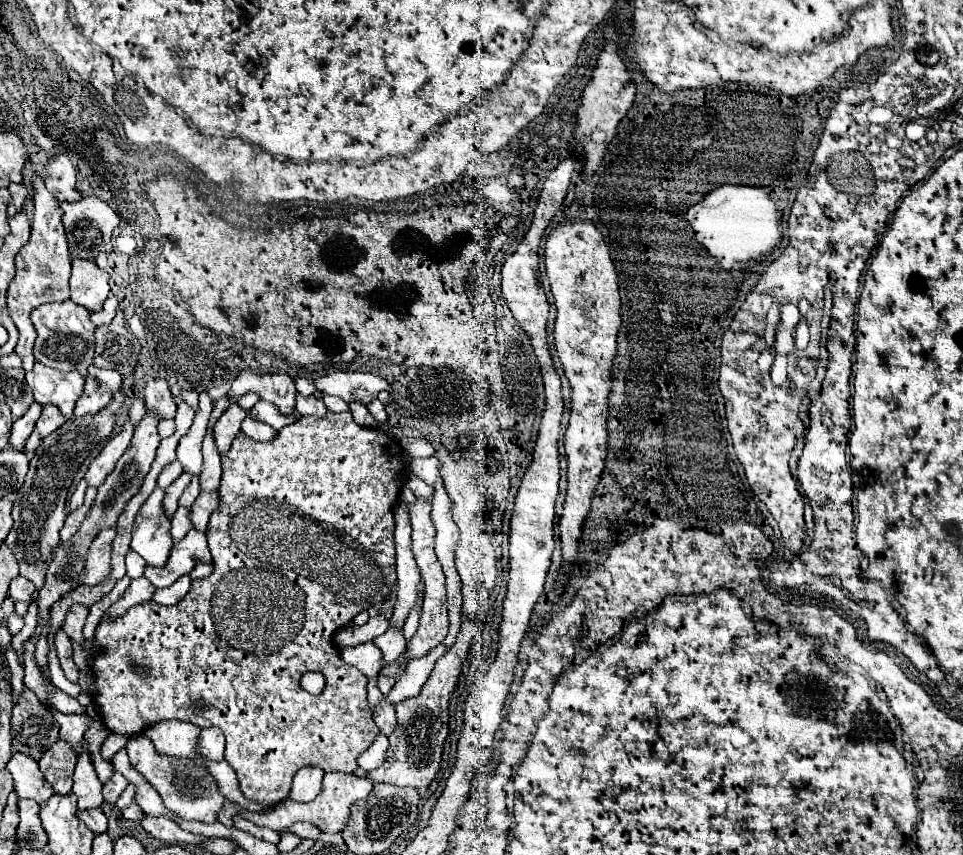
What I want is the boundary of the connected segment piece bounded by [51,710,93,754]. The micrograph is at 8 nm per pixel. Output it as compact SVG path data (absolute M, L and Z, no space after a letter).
M51 710L51 712L55 714L55 718L57 718L59 726L61 726L59 736L63 740L71 742L73 748L77 750L77 754L79 754L79 742L83 740L83 734L89 728L89 724L93 722L93 718L73 718L73 716L67 716L67 714L59 714L55 710Z

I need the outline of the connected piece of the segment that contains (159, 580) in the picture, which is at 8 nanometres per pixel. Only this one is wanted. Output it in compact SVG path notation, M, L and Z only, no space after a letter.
M191 528L183 540L173 544L171 556L165 566L161 566L161 568L147 566L145 568L145 578L157 588L167 588L167 586L175 584L175 580L179 576L189 574L197 562L211 564L211 554L207 548L205 532Z

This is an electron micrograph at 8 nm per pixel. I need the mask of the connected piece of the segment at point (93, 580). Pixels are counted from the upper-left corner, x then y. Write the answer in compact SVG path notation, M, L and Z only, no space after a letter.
M115 528L99 532L87 554L87 578L83 584L101 584L111 576L111 544L117 536Z

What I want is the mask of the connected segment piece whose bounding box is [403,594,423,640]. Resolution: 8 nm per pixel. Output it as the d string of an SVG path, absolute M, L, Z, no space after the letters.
M423 594L419 596L419 600L415 602L415 606L411 608L411 612L409 612L409 616L407 616L407 620L405 620L405 624L403 624L403 636L409 640L413 634L415 634L415 630L417 630L417 626L419 626L419 616L421 616L421 604L423 604Z

